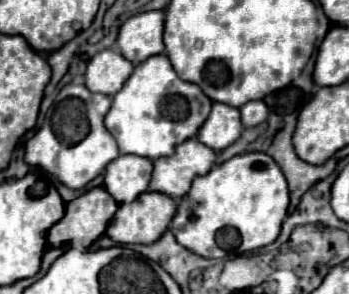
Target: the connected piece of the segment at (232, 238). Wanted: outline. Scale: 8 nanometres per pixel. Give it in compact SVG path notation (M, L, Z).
M243 153L235 155L229 161L215 165L207 175L199 175L193 179L189 193L179 203L179 213L173 217L169 231L177 237L177 243L197 253L205 259L229 259L239 253L249 253L273 243L279 237L281 223L287 215L289 207L289 189L285 185L285 177L273 157L265 153Z

